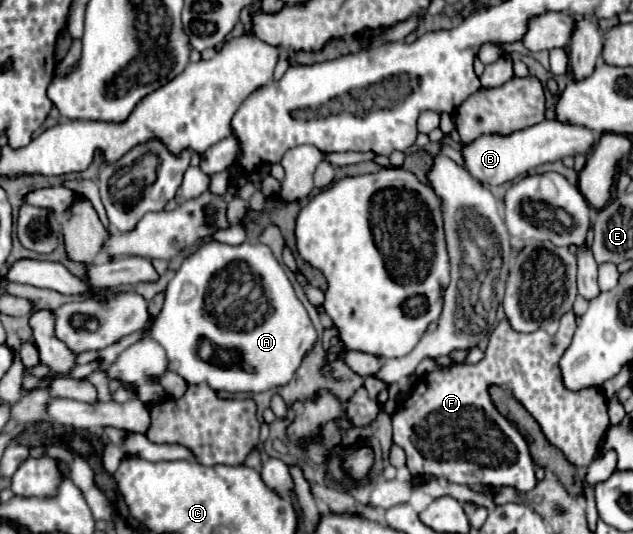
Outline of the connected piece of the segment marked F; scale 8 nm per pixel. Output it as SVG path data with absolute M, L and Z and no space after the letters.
M567 313L561 318L561 328L554 335L546 334L543 329L532 334L520 334L514 332L506 320L502 320L490 334L490 342L486 348L486 356L476 366L456 364L452 368L436 368L434 372L426 374L422 378L424 388L418 390L418 382L414 384L414 390L408 394L408 398L398 406L398 410L392 414L392 430L394 430L394 444L404 448L406 452L406 466L410 470L412 478L430 480L430 478L446 478L448 482L466 484L466 486L512 486L520 492L528 492L534 488L534 462L524 446L518 446L518 432L510 426L506 418L502 418L500 412L496 412L488 386L512 386L512 394L524 404L524 408L538 420L542 432L547 440L557 448L574 466L584 468L590 464L590 460L596 456L598 450L598 438L602 432L610 426L608 412L606 412L606 398L602 390L580 390L570 392L564 390L560 382L560 370L556 370L560 354L568 348L568 342L572 340L576 330L576 316Z

